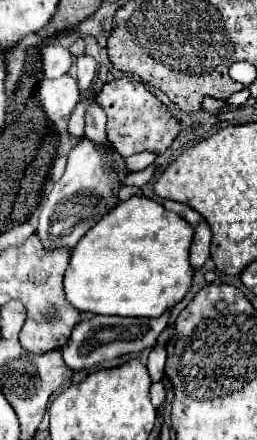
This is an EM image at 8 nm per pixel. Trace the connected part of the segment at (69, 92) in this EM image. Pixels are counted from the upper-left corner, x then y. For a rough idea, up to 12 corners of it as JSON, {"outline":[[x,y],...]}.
{"outline":[[69,73],[39,85],[39,103],[51,121],[67,117],[79,101]]}

